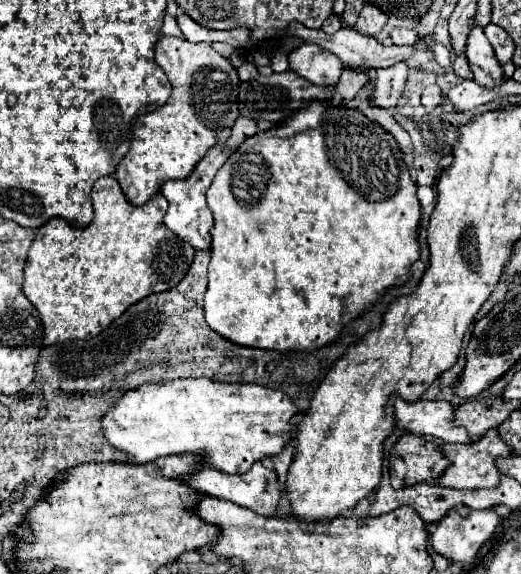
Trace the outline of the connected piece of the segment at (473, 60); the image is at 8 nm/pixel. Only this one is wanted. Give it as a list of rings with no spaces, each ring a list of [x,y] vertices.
[[[472,25],[472,29],[470,29],[468,45],[466,45],[466,59],[470,63],[474,79],[480,85],[494,87],[502,81],[502,77],[504,77],[502,67],[496,61],[496,57],[492,53],[492,45],[484,37],[484,29],[480,25]]]

